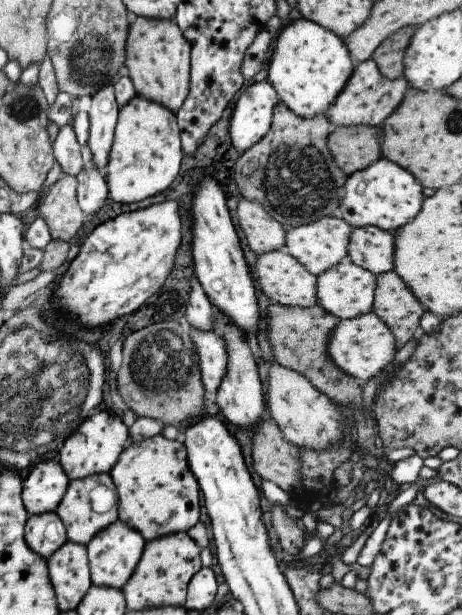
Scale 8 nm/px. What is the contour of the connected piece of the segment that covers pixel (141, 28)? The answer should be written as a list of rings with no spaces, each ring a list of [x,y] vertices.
[[[130,16],[124,44],[124,65],[127,67],[128,77],[131,78],[135,92],[143,99],[162,104],[163,107],[175,113],[188,95],[190,48],[173,18],[150,19],[137,16],[135,20],[131,20]]]

